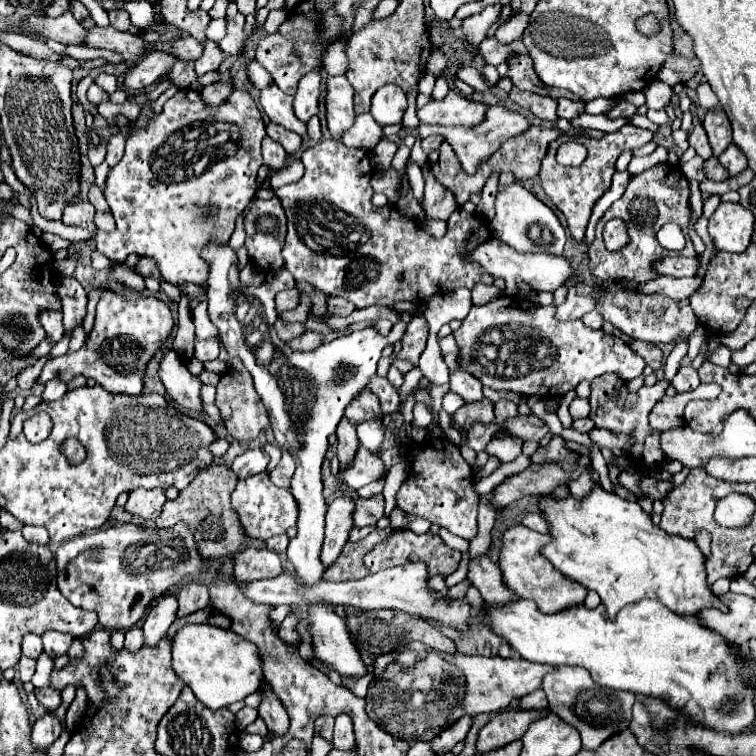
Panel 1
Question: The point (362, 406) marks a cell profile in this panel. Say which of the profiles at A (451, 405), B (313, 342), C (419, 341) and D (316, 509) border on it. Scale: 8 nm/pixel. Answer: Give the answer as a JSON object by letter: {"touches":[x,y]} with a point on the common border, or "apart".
{"A":"apart","B":"apart","C":"apart","D":{"touches":[353,399]}}

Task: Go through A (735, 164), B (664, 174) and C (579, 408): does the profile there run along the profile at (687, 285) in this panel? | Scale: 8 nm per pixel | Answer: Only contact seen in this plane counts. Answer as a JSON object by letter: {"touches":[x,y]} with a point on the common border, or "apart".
{"A":"apart","B":{"touches":[647,281]},"C":"apart"}

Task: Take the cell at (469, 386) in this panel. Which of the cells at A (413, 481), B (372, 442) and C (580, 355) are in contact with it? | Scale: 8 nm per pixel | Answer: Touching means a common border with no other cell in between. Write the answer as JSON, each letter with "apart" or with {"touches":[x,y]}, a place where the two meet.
{"A":"apart","B":"apart","C":{"touches":[472,374]}}

